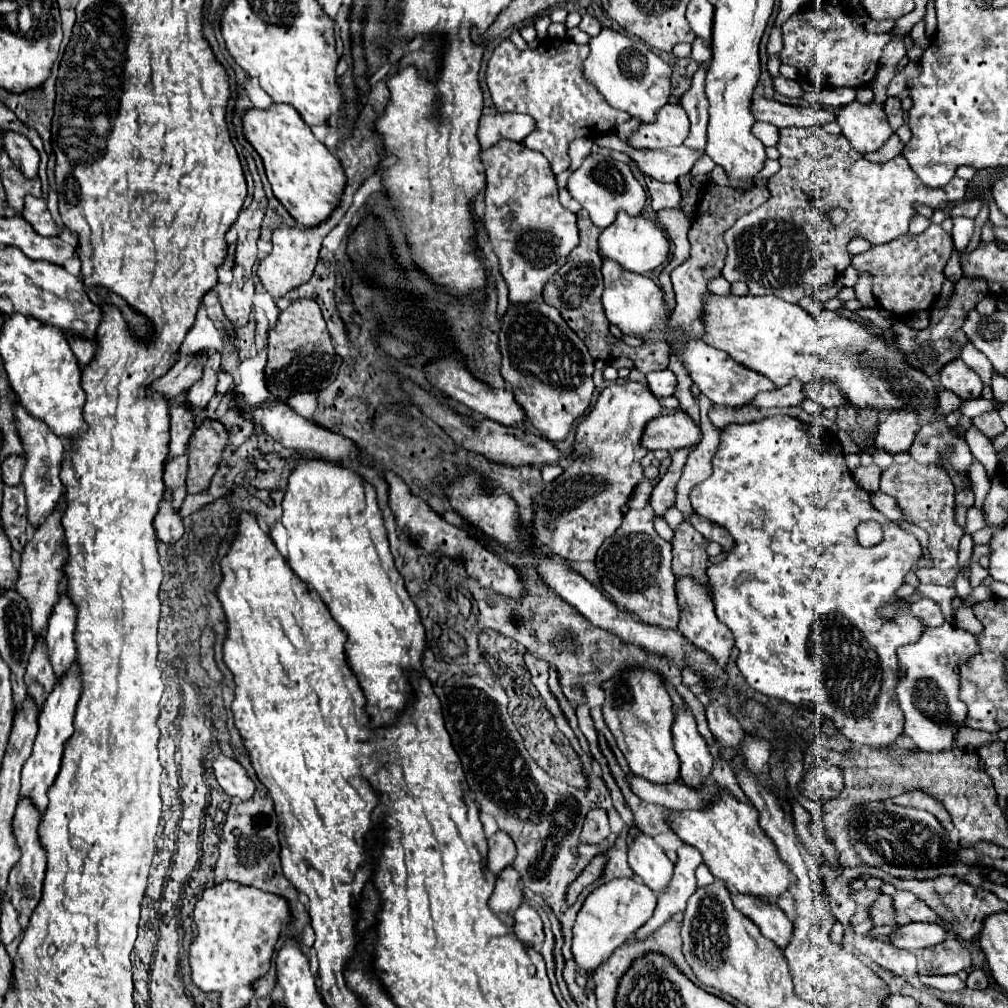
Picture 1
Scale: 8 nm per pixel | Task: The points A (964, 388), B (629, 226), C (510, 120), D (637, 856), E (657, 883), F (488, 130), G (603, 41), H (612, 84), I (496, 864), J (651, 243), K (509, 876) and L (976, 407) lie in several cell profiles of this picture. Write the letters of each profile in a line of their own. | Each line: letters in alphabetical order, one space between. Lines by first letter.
A
B J
C F
D E
G H
I
K
L

